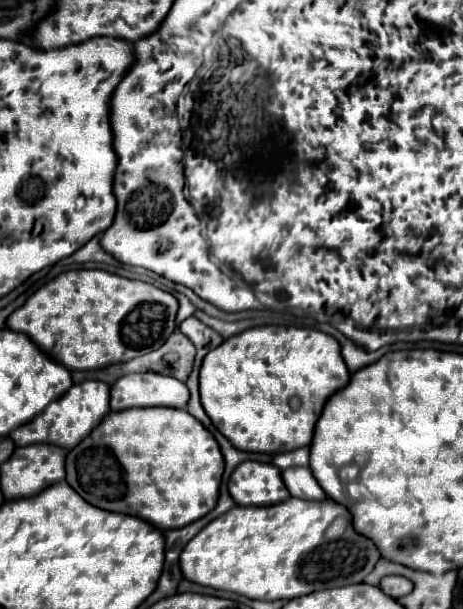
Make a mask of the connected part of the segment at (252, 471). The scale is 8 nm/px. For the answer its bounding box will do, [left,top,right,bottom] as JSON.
[229,461,289,505]

